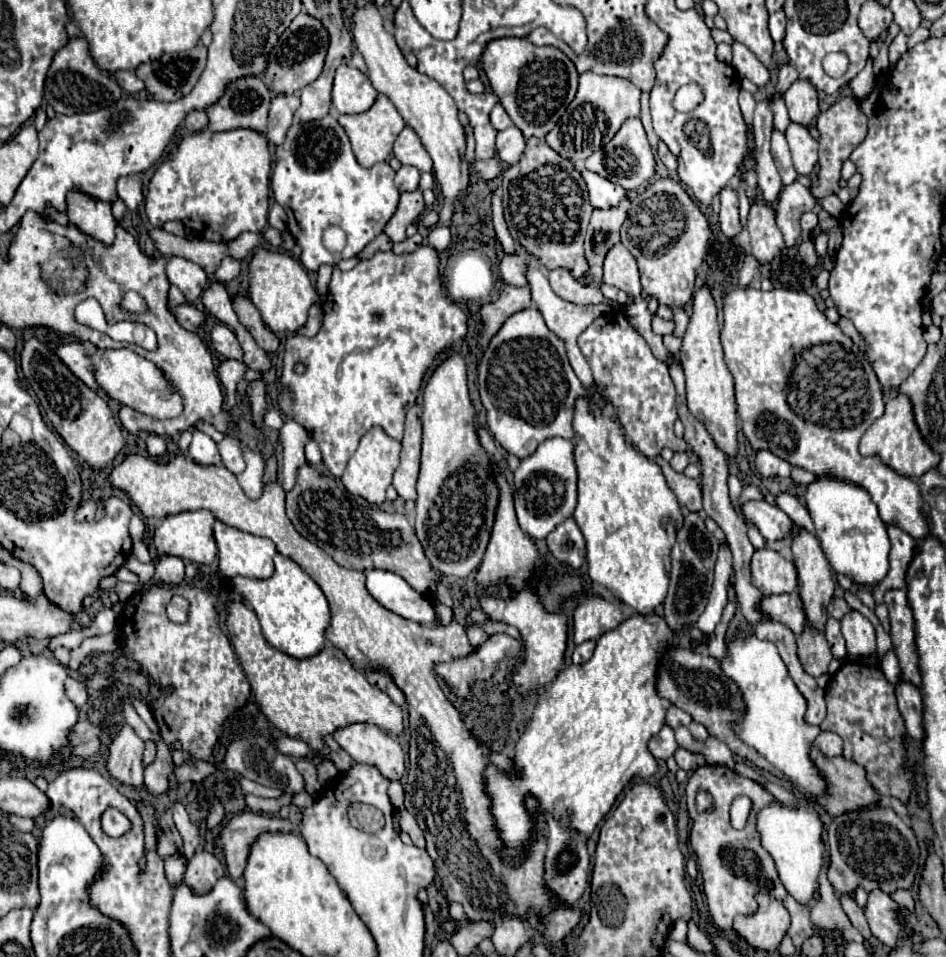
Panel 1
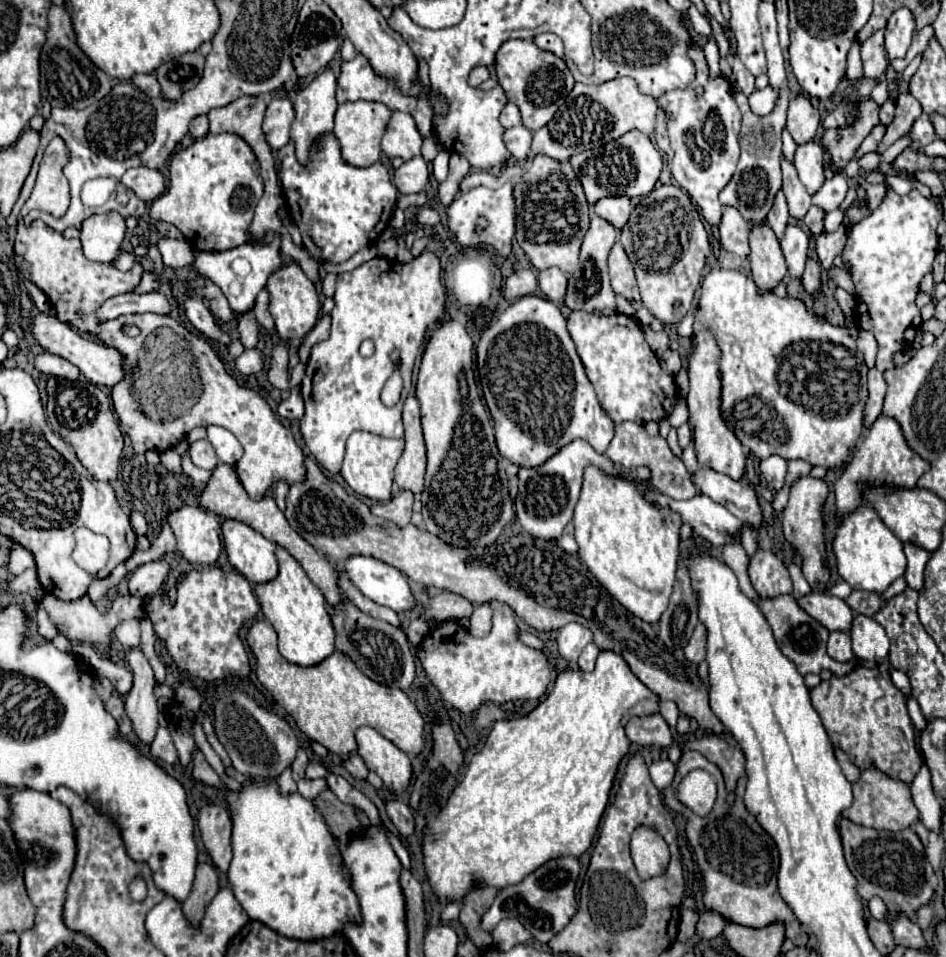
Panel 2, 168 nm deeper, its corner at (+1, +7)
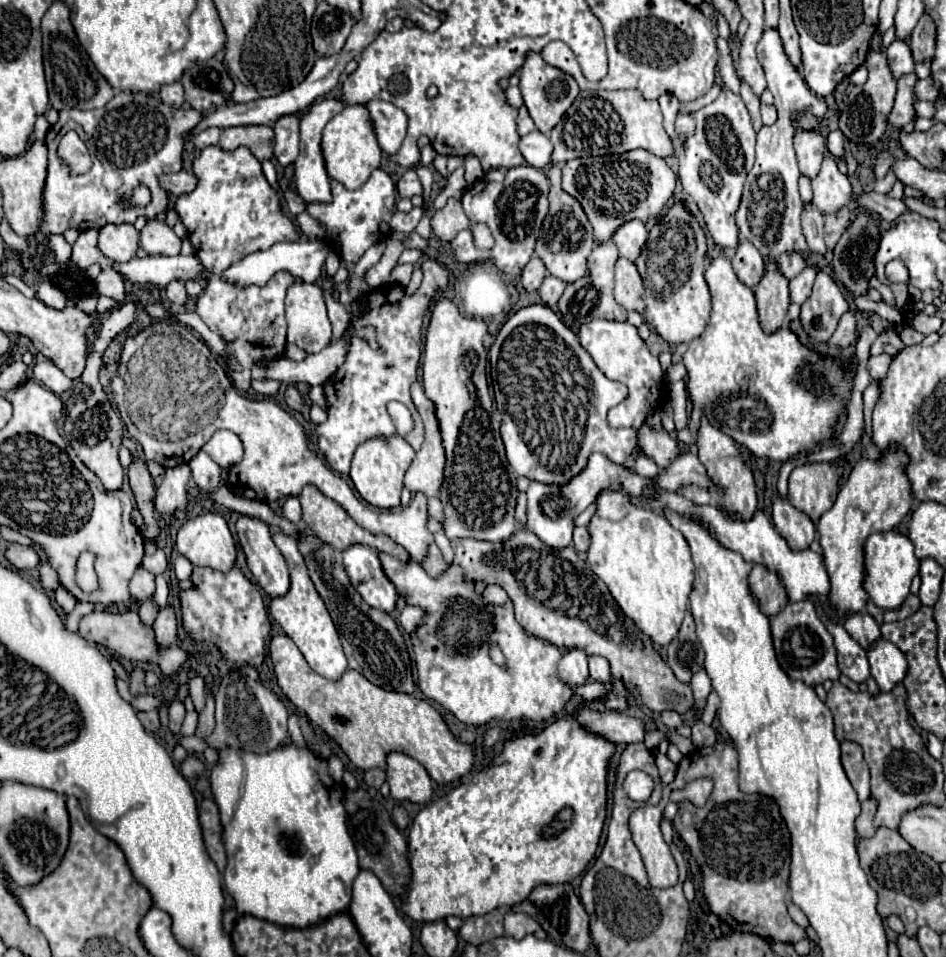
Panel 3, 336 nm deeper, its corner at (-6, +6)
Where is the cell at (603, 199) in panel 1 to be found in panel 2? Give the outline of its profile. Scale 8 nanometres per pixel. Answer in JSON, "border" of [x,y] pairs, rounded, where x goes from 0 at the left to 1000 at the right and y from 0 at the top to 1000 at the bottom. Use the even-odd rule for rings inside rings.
{"border":[[[646,206],[646,208],[635,208],[629,214],[629,223],[644,231],[654,243],[663,235],[665,225],[667,225],[667,210],[663,206]]]}

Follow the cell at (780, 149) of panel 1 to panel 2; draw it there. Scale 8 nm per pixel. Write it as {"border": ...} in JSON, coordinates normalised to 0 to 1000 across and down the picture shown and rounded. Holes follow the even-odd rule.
{"border":[[[828,166],[828,202],[832,206],[836,229],[847,231],[853,225],[855,216],[859,214],[857,204],[853,204],[849,191],[842,185],[840,175],[836,170],[832,170],[830,166]]]}

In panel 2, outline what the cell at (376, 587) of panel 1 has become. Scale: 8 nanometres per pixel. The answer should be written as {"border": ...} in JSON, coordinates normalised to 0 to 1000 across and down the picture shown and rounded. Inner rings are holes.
{"border":[[[371,580],[365,586],[365,597],[371,609],[399,632],[407,632],[418,641],[439,634],[432,605],[422,595],[396,582]]]}

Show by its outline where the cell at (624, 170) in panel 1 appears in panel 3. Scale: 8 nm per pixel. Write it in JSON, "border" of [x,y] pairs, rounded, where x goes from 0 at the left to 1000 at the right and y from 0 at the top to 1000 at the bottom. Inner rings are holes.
{"border":[[[674,155],[670,159],[630,163],[630,165],[609,165],[600,167],[594,176],[594,196],[605,203],[617,217],[628,238],[630,253],[647,249],[649,240],[662,230],[674,228],[683,232],[689,226],[696,226],[710,205],[715,194],[715,182],[702,165]]]}

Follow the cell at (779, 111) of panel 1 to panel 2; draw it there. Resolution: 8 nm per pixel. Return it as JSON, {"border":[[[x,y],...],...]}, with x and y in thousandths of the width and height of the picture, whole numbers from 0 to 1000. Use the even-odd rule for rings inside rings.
{"border":[[[830,135],[830,137],[828,137],[828,162],[830,162],[830,166],[832,166],[834,170],[838,170],[840,156],[842,156],[842,152],[840,152],[840,147],[836,145],[836,141],[832,141],[832,135]]]}

